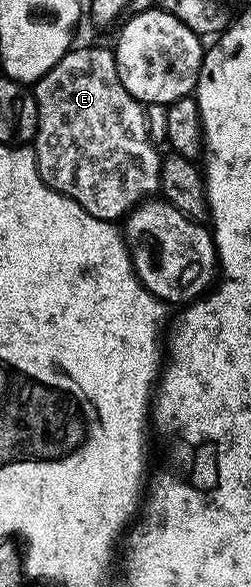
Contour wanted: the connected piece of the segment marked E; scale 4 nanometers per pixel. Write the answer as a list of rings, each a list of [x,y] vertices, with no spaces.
[[[72,48],[48,71],[41,80],[34,82],[33,92],[37,103],[37,131],[33,148],[35,151],[35,162],[39,168],[39,174],[45,184],[53,191],[73,199],[85,211],[89,211],[91,217],[96,217],[102,221],[119,223],[126,218],[140,203],[154,198],[159,193],[159,172],[163,157],[155,150],[156,142],[150,135],[147,125],[147,111],[142,101],[133,99],[129,91],[125,91],[125,83],[121,83],[121,75],[117,75],[117,63],[114,52],[107,49],[78,49]]]

